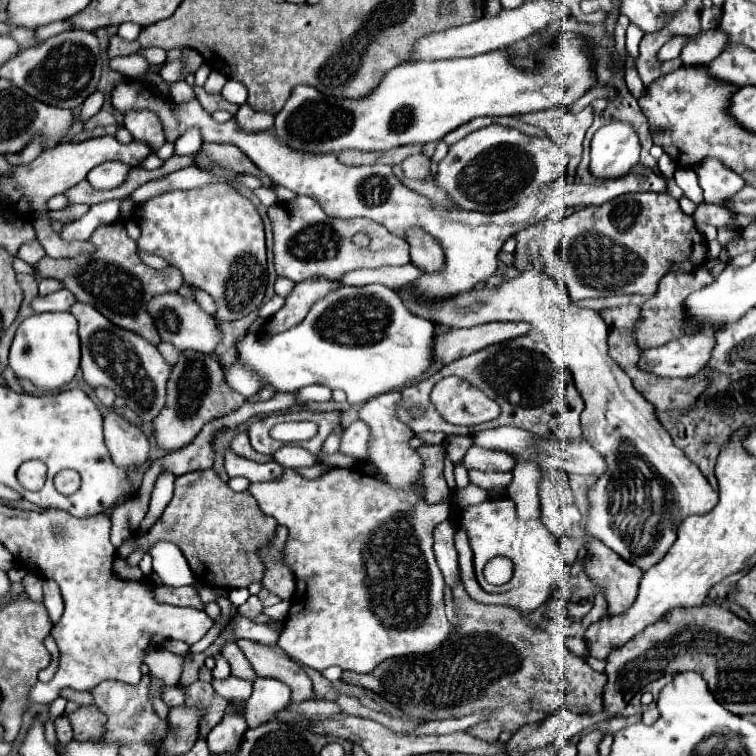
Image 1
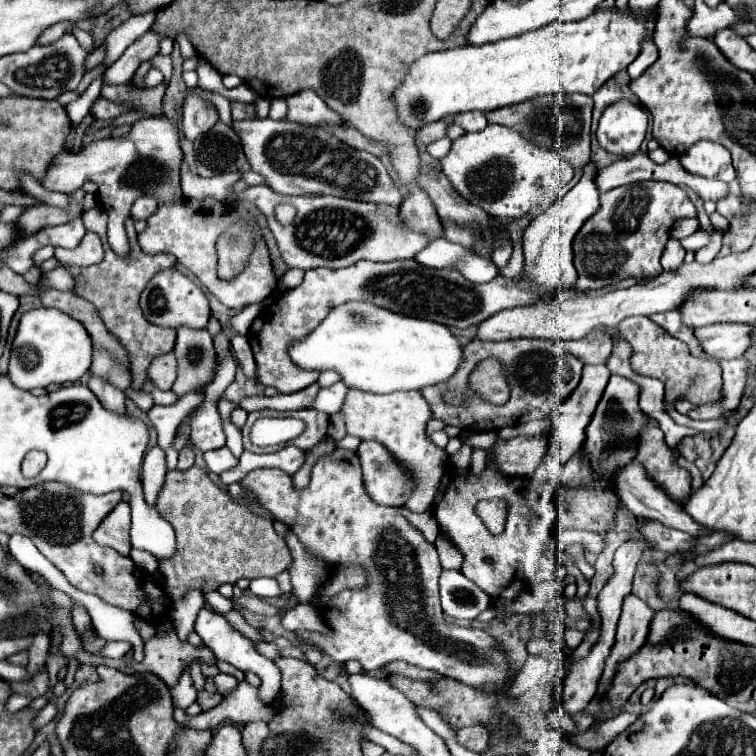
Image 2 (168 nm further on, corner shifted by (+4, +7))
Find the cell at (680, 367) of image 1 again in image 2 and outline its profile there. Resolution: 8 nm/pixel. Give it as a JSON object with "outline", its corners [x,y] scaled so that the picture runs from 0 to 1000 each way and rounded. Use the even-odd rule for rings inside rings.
{"outline":[[[943,429],[919,437],[933,466],[946,474],[980,474],[993,460],[993,429]]]}

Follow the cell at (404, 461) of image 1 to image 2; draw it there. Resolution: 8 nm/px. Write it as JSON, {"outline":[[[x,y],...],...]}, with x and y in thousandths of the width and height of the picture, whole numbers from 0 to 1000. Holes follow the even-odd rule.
{"outline":[[[462,516],[451,540],[456,553],[456,569],[478,582],[504,585],[528,611],[533,611],[549,630],[552,643],[536,667],[544,677],[562,677],[573,667],[573,656],[591,611],[591,598],[578,593],[565,579],[565,558],[573,553],[570,537],[554,519],[520,519],[520,521],[483,521],[478,516]]]}

